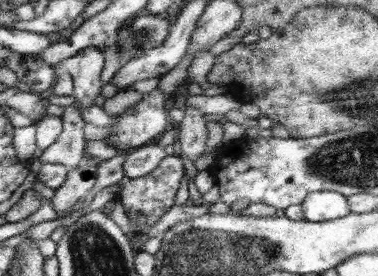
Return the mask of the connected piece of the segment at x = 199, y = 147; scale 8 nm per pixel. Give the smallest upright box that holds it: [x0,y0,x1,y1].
[178,106,208,162]

